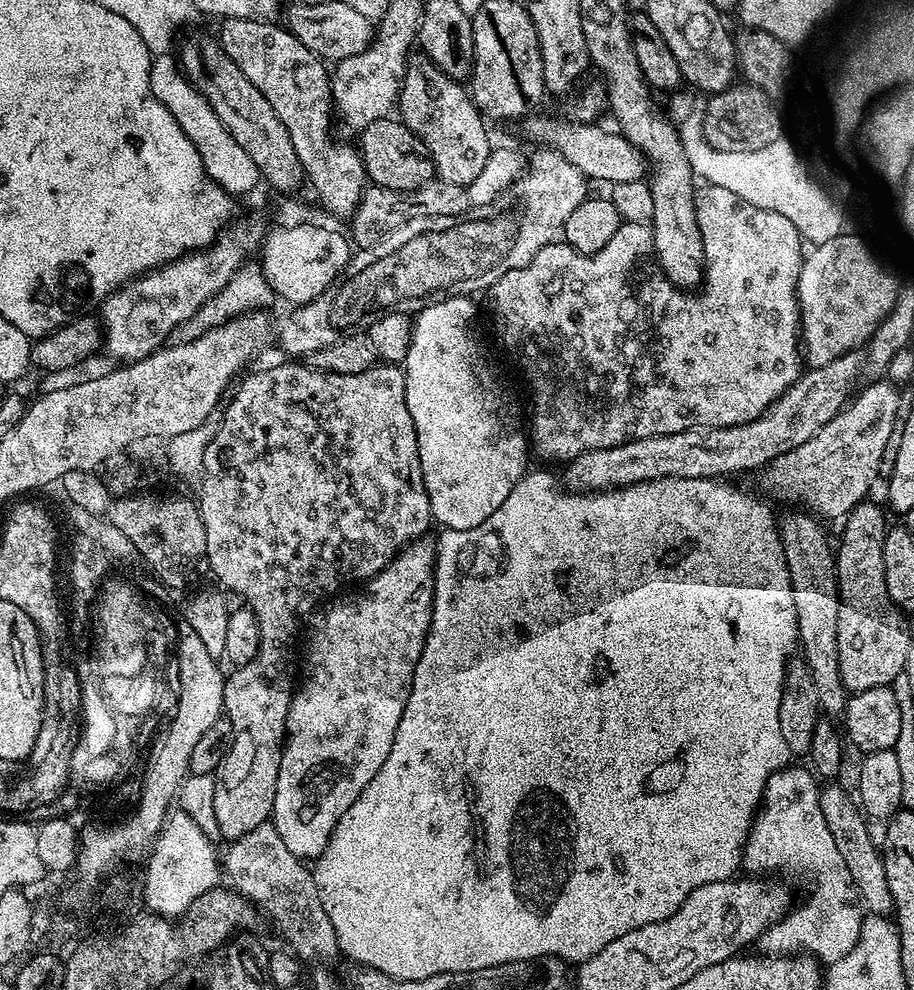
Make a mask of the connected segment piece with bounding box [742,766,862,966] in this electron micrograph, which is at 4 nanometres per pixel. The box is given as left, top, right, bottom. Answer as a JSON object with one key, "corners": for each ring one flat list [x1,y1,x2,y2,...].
{"corners":[[785,766,778,769,766,782,764,797,760,799,756,819,752,821,752,829,748,831,748,841,744,843,742,868,748,874,793,872,794,875,801,876,802,879,812,883,812,896,806,897,804,904,797,903,795,907,784,913,784,917,779,922,771,924,760,935,759,951,766,956,807,954,819,961,821,965,831,966,842,958,846,958,850,950,854,950,854,942,858,942,862,923,862,908,850,878,850,870,846,870,846,862,842,859,842,853,838,851,838,846,834,843,834,838,826,826,826,818,822,815,821,785,807,767,804,767,805,769,792,767]]}

